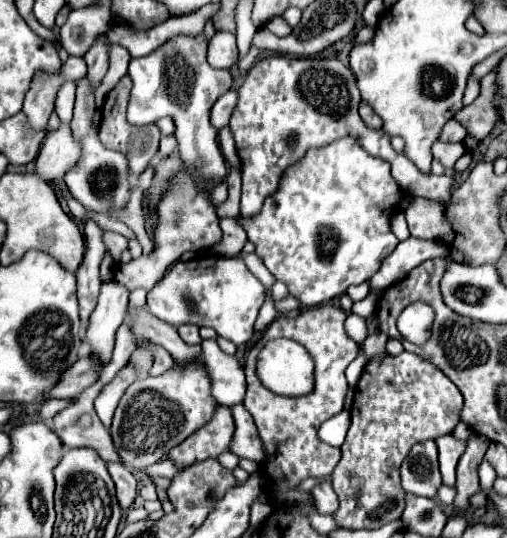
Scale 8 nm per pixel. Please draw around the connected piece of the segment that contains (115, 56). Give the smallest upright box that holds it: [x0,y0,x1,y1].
[96,44,130,108]

